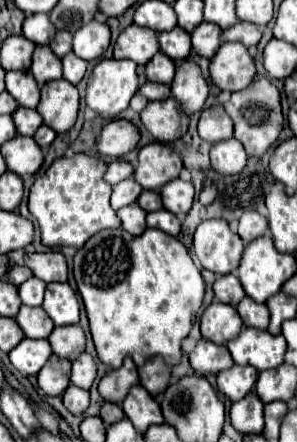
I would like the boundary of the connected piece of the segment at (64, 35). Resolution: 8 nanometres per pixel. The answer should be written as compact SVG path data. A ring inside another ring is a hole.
M59 30L57 36L51 40L49 46L53 48L53 52L55 52L59 58L63 58L63 56L71 50L71 40L73 40L73 36L71 36L69 30Z

